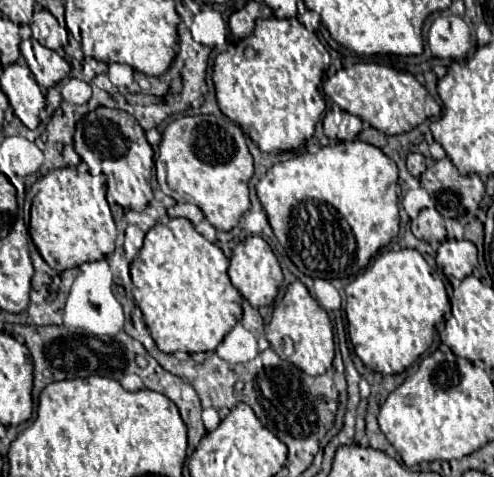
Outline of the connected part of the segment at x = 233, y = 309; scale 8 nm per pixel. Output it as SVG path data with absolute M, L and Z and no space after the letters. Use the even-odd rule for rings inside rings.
M169 218L161 224L155 224L147 234L143 248L137 258L131 262L131 280L133 280L133 296L137 306L143 312L145 324L161 352L213 352L225 338L225 334L241 320L241 294L231 284L227 276L229 260L221 252L219 246L207 242L189 220L185 218Z

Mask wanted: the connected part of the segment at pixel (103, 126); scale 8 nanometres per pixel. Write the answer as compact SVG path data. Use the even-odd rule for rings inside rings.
M99 106L91 112L87 112L79 122L77 122L77 130L75 130L75 152L81 156L83 162L87 162L89 172L97 172L99 170L107 176L107 196L113 199L113 203L123 206L125 210L137 210L143 212L145 206L149 204L149 200L153 198L151 192L151 172L153 172L153 148L145 138L143 128L139 126L139 122L135 120L133 114L119 110L119 108L105 108Z

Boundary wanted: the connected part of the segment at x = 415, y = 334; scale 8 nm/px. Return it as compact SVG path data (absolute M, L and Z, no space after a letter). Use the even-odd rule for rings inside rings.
M411 248L377 254L371 264L345 286L345 296L347 330L355 354L367 368L379 374L405 372L431 346L437 322L451 310L441 278L425 258Z

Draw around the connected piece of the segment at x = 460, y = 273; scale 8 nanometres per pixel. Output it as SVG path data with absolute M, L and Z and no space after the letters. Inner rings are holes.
M447 238L437 250L437 266L447 278L463 280L478 264L477 248L469 240Z

